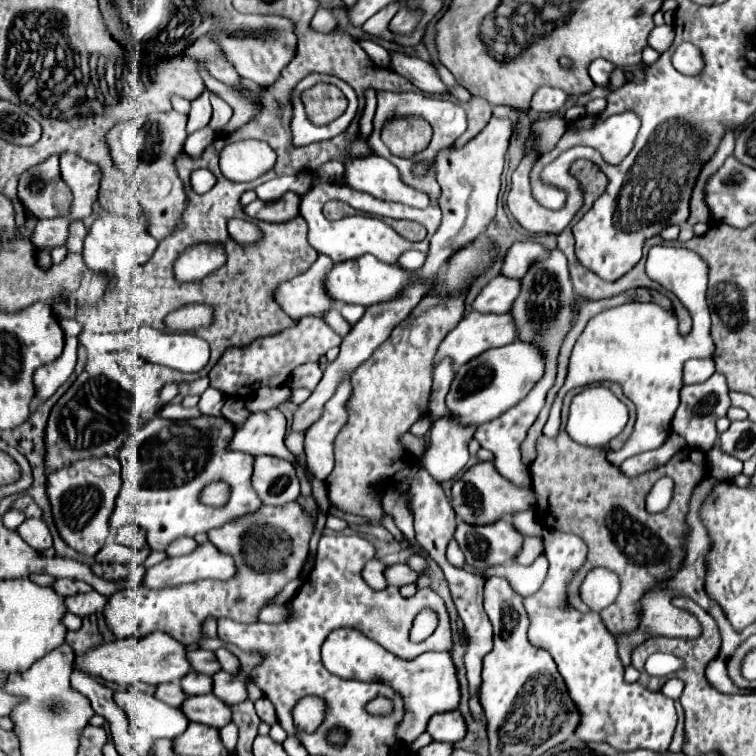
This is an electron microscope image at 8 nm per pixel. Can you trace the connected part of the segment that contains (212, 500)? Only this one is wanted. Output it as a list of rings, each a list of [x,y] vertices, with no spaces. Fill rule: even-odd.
[[[210,483],[200,493],[200,501],[210,507],[222,507],[228,501],[228,483]]]

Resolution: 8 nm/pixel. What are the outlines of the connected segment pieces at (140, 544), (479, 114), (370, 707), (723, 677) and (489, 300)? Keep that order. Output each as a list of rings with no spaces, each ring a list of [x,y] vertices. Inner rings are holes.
[[[126,525],[126,527],[122,527],[122,529],[116,533],[116,541],[128,545],[128,547],[134,549],[136,553],[140,553],[140,551],[146,547],[144,531],[142,531],[140,527],[136,527],[136,525]]]
[[[472,97],[472,101],[462,103],[462,107],[464,107],[466,117],[468,117],[468,131],[460,139],[456,139],[456,143],[450,145],[450,147],[462,147],[464,143],[468,143],[468,139],[478,135],[486,127],[488,119],[492,117],[492,105],[484,99]]]
[[[376,697],[372,699],[368,705],[366,705],[366,711],[370,715],[378,715],[378,717],[384,717],[384,715],[390,715],[394,711],[394,703],[392,699],[388,697]]]
[[[714,659],[710,665],[708,665],[708,669],[706,669],[706,677],[708,677],[708,681],[720,691],[720,693],[728,693],[728,695],[738,695],[742,689],[738,689],[734,683],[732,683],[732,679],[730,679],[730,675],[728,675],[728,665],[726,665],[726,661],[724,659]]]
[[[498,275],[478,293],[472,307],[480,313],[508,313],[516,295],[520,295],[520,279]]]

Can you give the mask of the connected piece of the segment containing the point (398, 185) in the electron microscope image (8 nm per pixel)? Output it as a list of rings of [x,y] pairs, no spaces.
[[[372,155],[366,159],[354,159],[344,167],[346,167],[346,183],[358,191],[370,193],[384,201],[400,201],[404,205],[418,209],[430,205],[430,197],[406,185],[400,177],[400,171],[384,157]]]

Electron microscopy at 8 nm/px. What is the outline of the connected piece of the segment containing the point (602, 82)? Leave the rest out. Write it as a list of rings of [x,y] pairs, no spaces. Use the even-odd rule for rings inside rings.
[[[596,59],[592,65],[590,65],[590,77],[592,81],[598,85],[598,87],[608,87],[610,85],[610,73],[612,73],[614,65],[604,61],[604,59]]]

